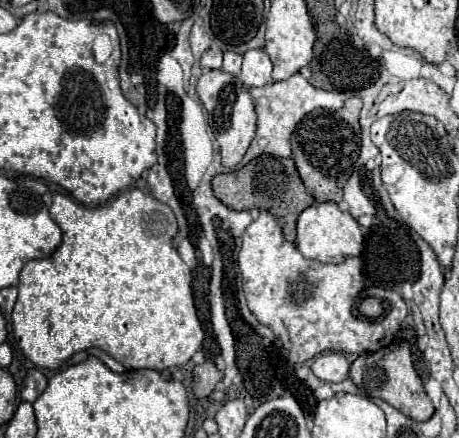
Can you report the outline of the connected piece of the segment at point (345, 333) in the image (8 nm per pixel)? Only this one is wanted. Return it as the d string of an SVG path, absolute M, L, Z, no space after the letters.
M260 209L258 219L244 231L238 267L250 313L272 329L284 349L288 349L292 363L304 363L322 351L360 355L388 347L408 313L406 303L400 301L400 307L382 321L362 321L356 317L352 309L364 289L362 260L350 257L338 265L324 265L306 259L296 243L284 239L276 217L266 209Z

